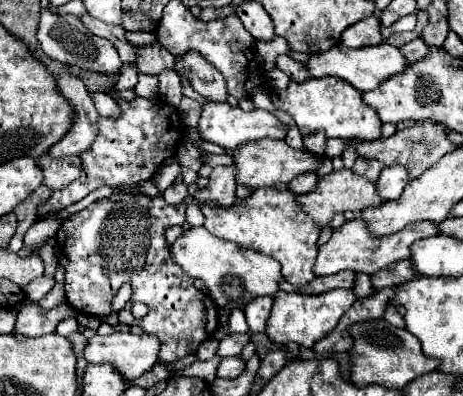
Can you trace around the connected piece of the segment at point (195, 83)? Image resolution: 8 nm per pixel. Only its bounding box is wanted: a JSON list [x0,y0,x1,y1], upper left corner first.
[183,53,227,101]

